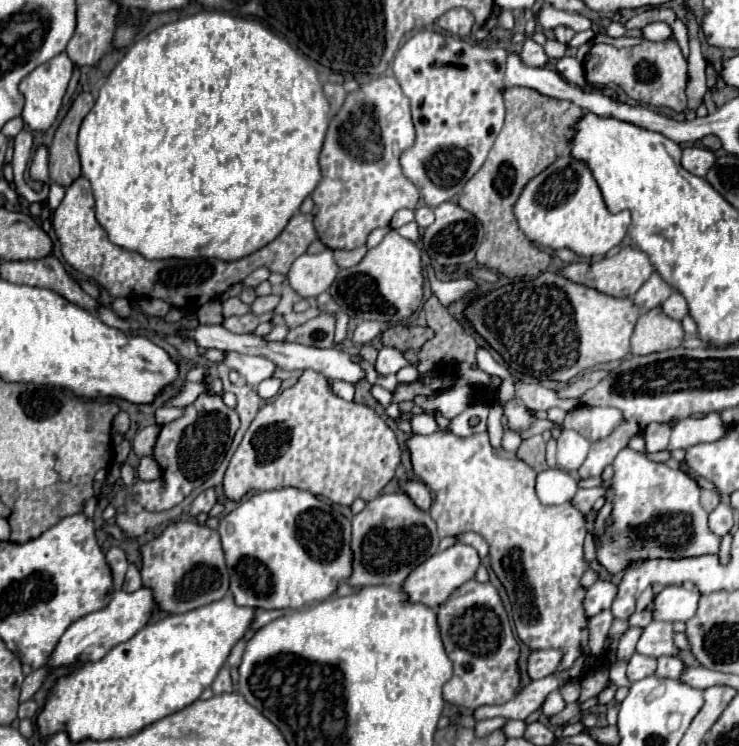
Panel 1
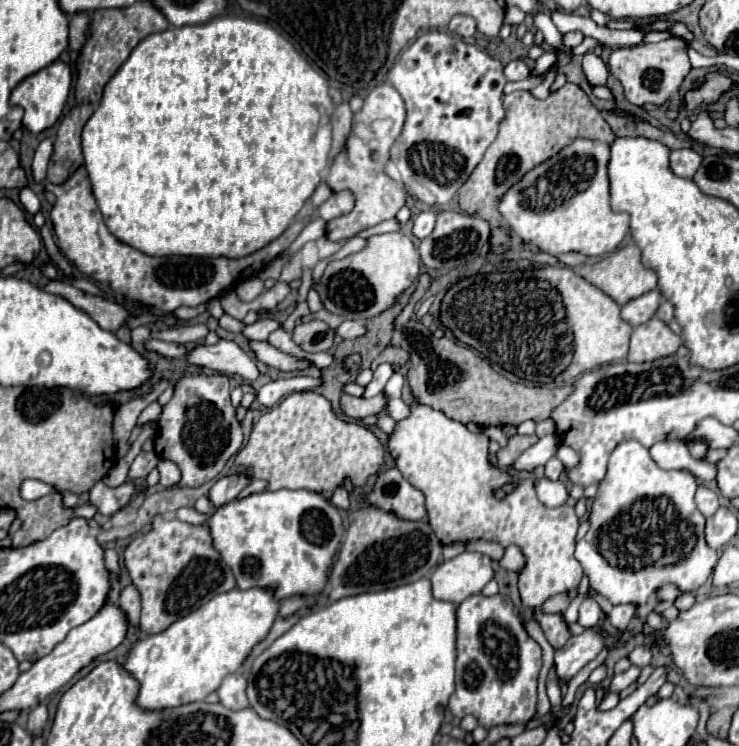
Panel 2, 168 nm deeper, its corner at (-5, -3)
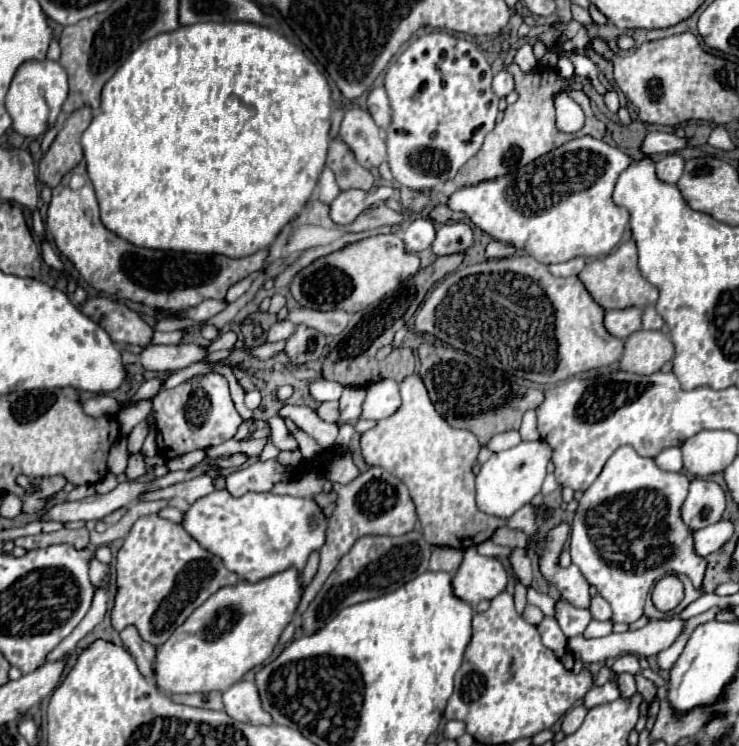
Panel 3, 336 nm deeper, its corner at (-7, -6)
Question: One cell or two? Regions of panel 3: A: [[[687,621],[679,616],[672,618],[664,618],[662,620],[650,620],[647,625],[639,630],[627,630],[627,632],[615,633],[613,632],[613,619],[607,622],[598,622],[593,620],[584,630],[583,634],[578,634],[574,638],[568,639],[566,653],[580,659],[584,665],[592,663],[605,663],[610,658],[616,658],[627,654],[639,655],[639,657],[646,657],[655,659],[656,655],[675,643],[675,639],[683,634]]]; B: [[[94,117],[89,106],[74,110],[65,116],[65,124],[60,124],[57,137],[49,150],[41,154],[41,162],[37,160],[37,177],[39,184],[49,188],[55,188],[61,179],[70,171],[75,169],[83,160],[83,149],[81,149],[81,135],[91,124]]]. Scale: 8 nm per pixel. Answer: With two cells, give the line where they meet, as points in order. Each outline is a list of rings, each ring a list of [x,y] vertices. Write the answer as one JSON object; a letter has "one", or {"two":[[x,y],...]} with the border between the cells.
{"A":{"two":[[612,631],[598,637],[582,636]]},"B":"one"}

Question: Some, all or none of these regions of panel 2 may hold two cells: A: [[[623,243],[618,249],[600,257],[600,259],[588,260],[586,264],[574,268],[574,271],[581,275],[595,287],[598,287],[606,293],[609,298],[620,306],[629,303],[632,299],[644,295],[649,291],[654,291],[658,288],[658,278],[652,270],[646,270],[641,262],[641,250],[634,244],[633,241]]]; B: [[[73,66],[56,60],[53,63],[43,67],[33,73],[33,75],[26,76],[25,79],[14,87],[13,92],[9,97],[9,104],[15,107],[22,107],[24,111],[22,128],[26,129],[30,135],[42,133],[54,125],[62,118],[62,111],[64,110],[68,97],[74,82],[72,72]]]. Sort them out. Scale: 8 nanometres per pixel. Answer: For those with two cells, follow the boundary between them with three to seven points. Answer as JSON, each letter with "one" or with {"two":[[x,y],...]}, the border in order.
{"A":"one","B":"one"}

